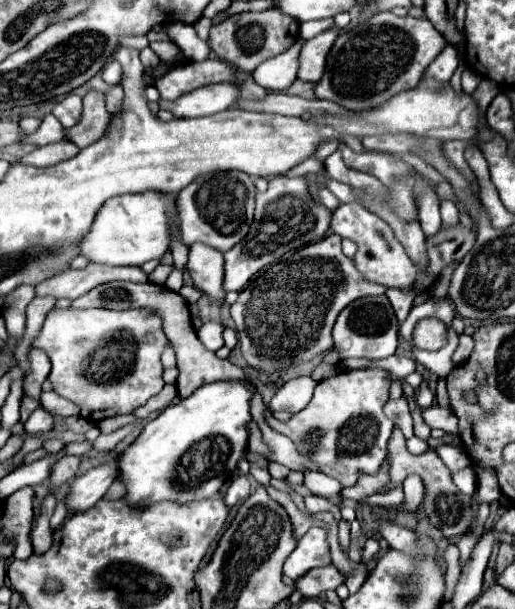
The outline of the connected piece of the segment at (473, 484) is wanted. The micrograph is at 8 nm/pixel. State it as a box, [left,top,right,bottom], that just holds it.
[451,467,477,495]

